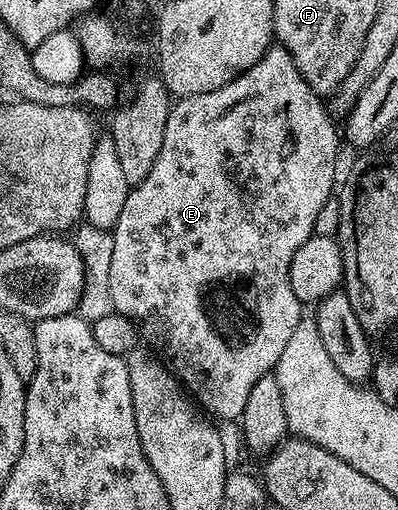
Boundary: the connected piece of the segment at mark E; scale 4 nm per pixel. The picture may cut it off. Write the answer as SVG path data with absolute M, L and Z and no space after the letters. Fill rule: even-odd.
M272 44L265 56L253 64L253 68L237 76L237 80L225 84L225 88L217 88L217 92L201 92L201 96L181 98L172 105L169 120L165 124L165 140L161 144L161 152L157 152L157 161L153 163L149 176L141 180L141 184L130 187L121 214L117 217L114 229L110 231L113 256L109 267L109 293L114 313L125 316L138 326L140 339L144 343L148 342L146 345L158 355L163 365L185 387L186 393L208 415L242 419L253 384L257 384L261 376L274 371L275 365L281 360L281 352L285 352L285 344L289 344L294 334L300 333L305 306L297 300L297 296L293 296L289 268L297 248L301 248L301 244L305 244L305 240L315 234L317 212L321 212L325 200L332 198L337 186L335 161L339 158L341 134L335 131L334 120L321 95L313 92L313 88L305 84L301 72L297 72L297 64L293 64L289 52L285 52L281 45Z

